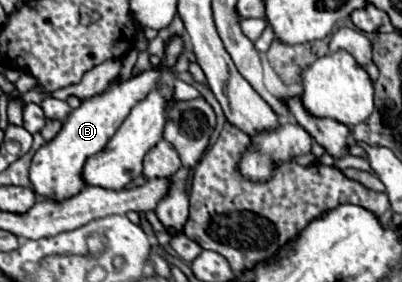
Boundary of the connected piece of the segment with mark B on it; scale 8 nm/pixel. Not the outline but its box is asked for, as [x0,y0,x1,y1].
[30,68,162,200]

